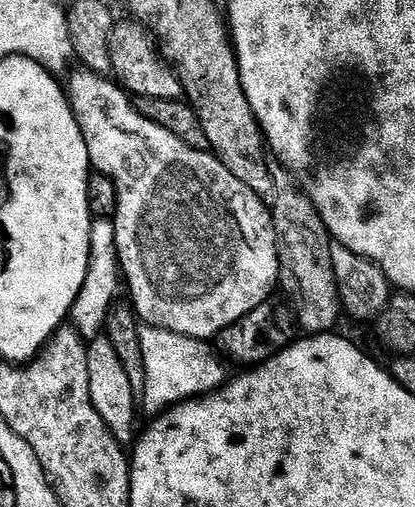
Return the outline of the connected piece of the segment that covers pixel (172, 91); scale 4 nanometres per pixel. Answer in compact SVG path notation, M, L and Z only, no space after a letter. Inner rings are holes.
M133 19L125 20L119 20L115 24L110 36L110 67L113 76L118 76L115 77L117 84L135 98L151 97L154 101L174 101L177 97L181 98L183 78L168 64L150 30Z

